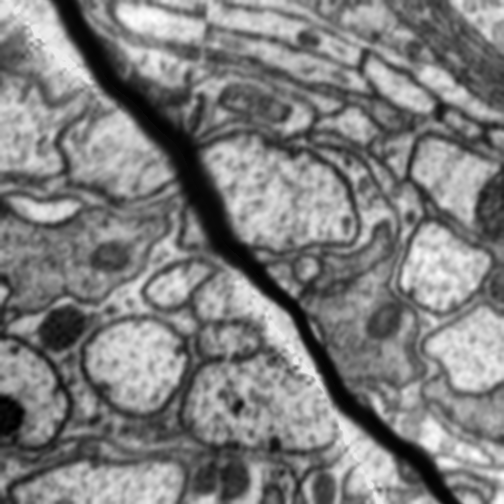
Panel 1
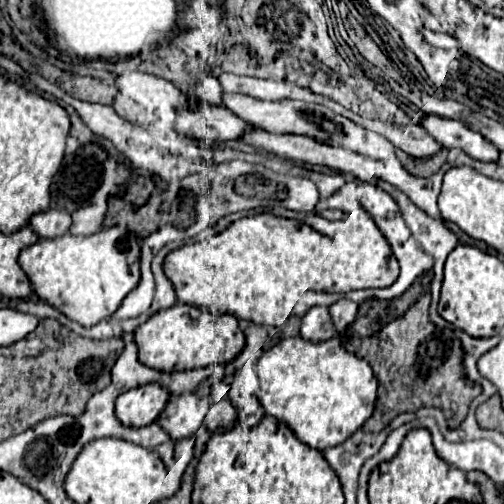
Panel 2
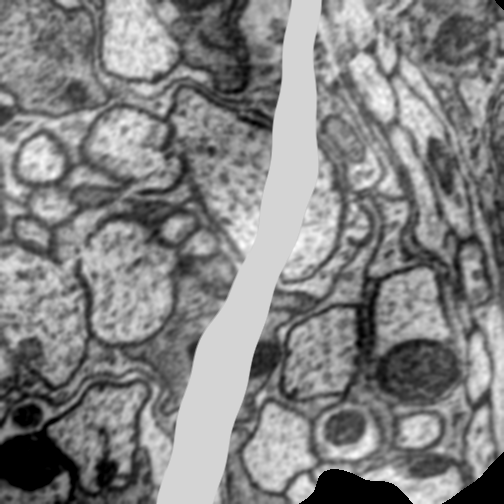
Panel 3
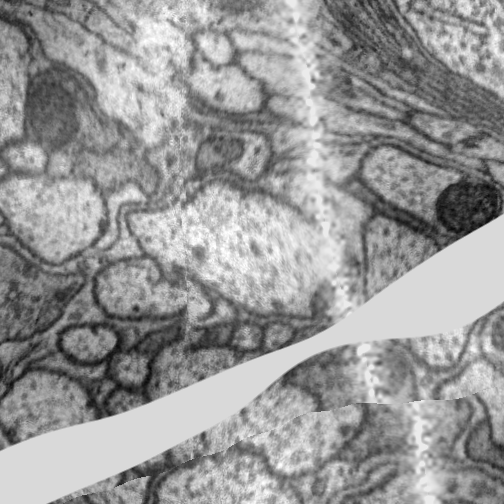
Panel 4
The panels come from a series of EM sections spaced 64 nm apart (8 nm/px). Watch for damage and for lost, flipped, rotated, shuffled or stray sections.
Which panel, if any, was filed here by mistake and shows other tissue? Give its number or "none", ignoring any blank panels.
none

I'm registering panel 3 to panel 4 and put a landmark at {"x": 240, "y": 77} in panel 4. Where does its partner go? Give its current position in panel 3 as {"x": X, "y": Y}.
{"x": 390, "y": 101}

